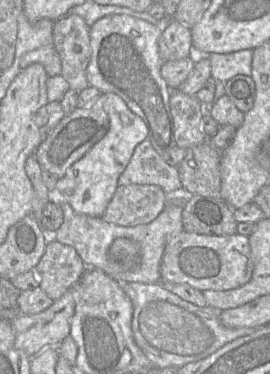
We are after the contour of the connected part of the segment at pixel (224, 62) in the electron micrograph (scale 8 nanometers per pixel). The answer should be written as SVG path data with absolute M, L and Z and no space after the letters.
M193 46L189 57L194 62L199 61L201 55L207 56L211 65L211 78L215 81L215 93L211 103L201 102L202 117L211 115L213 104L225 94L225 83L236 75L251 76L253 50L244 49L226 54L200 54Z

